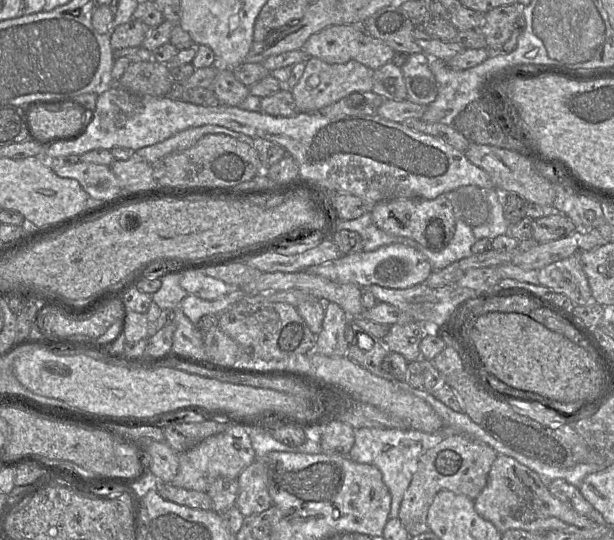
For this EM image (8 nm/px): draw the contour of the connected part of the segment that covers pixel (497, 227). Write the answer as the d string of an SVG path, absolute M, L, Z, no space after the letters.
M495 188L484 191L484 200L489 204L489 217L485 224L473 227L472 232L477 240L482 238L494 239L508 234L509 222L503 214L502 193Z

